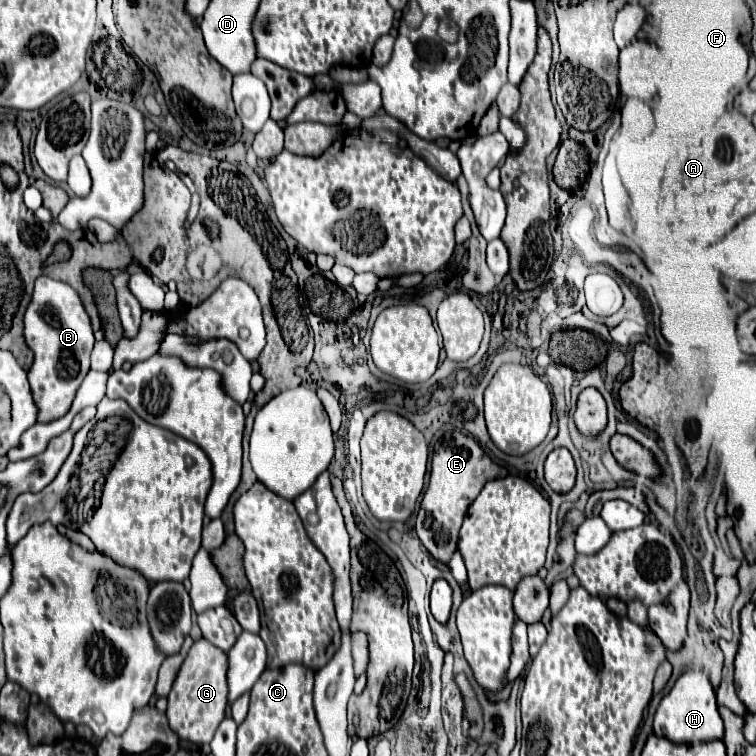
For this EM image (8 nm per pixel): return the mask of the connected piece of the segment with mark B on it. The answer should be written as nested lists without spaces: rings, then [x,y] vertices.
[[[38,277],[32,301],[24,315],[24,337],[26,345],[34,351],[34,363],[28,371],[28,381],[38,405],[38,421],[54,421],[68,413],[76,389],[90,369],[94,333],[78,293],[62,281]]]

